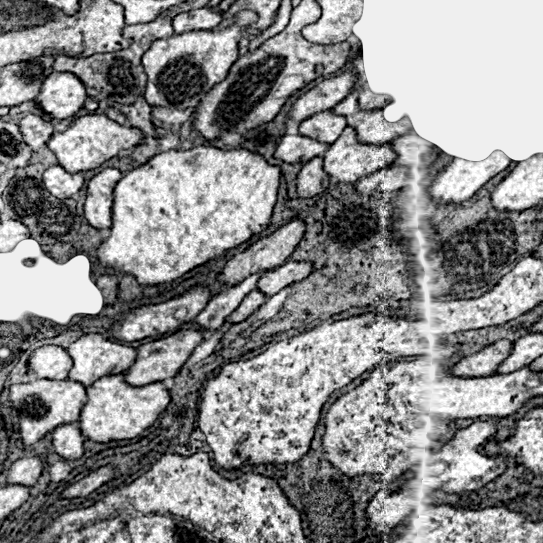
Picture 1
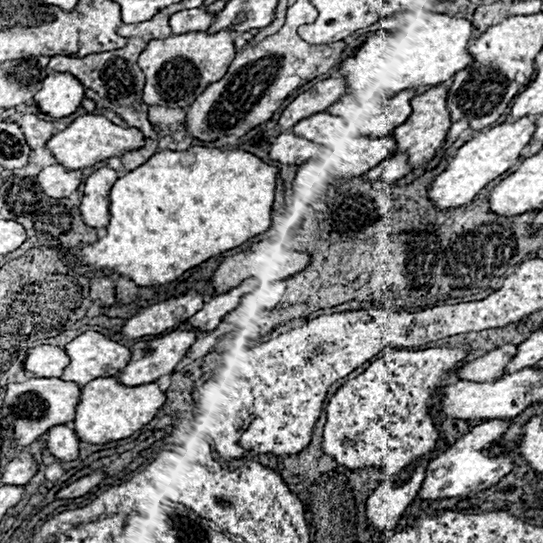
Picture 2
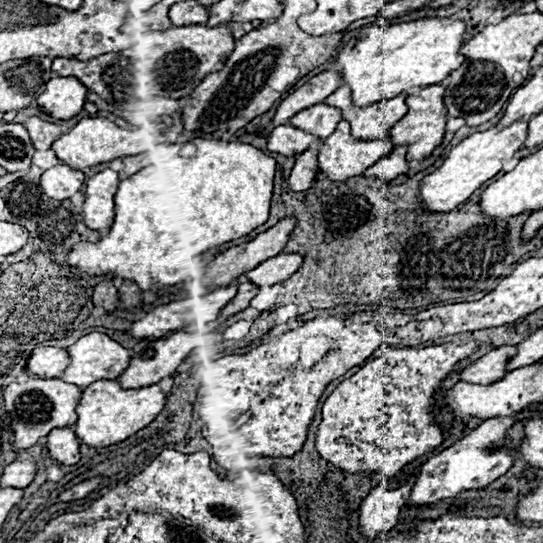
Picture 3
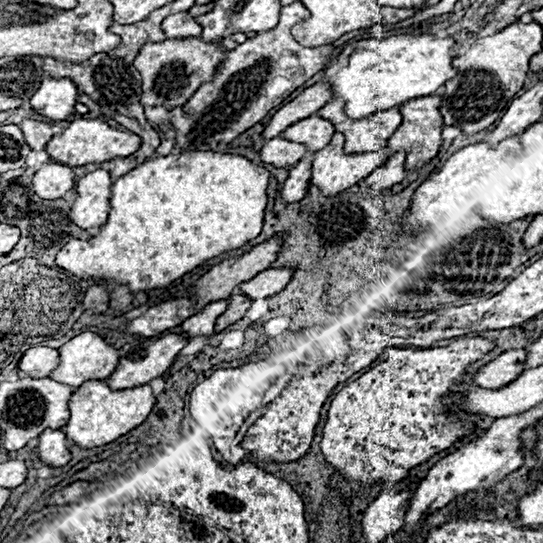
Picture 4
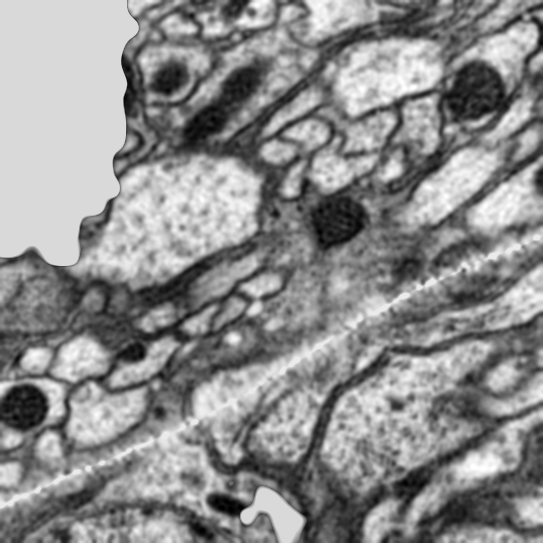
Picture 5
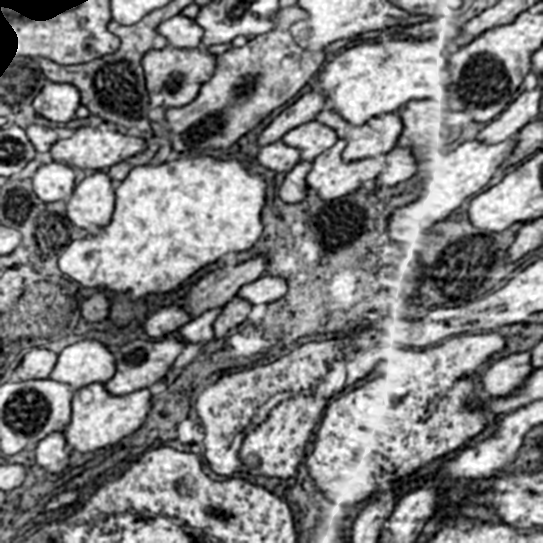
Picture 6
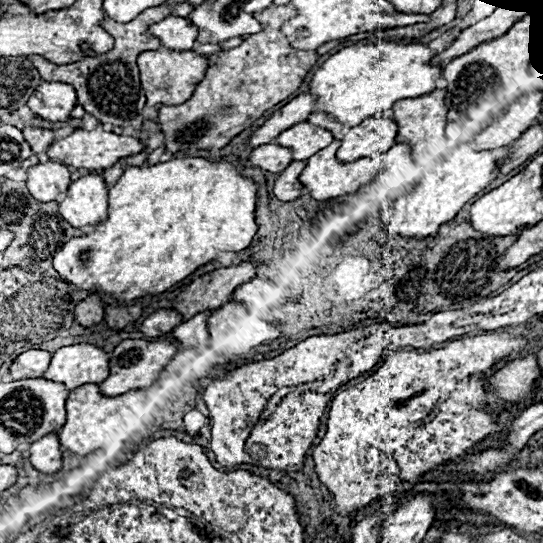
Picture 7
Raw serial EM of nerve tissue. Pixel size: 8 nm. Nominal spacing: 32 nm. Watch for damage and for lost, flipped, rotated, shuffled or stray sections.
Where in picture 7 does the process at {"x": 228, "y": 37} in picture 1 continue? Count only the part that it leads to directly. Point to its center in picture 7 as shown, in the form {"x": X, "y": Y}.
{"x": 169, "y": 77}

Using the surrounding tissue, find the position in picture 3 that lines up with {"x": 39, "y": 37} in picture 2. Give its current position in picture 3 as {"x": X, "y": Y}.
{"x": 43, "y": 37}

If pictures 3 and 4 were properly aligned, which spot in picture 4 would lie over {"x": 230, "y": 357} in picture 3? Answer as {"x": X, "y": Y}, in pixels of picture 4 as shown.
{"x": 227, "y": 367}

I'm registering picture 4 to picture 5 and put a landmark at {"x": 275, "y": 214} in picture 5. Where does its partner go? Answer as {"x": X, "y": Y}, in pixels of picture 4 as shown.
{"x": 275, "y": 216}

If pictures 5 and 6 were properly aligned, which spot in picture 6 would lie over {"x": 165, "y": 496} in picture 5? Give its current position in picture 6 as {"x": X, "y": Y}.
{"x": 158, "y": 504}

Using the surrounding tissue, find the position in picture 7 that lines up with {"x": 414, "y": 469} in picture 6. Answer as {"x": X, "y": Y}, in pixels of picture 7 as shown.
{"x": 418, "y": 470}

